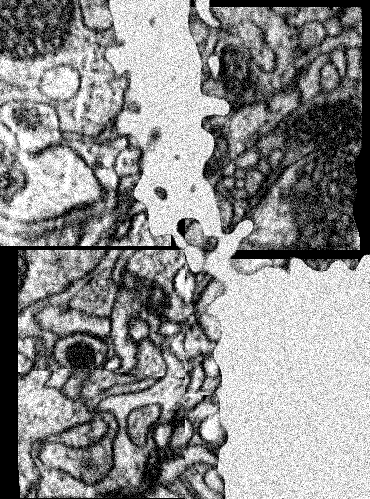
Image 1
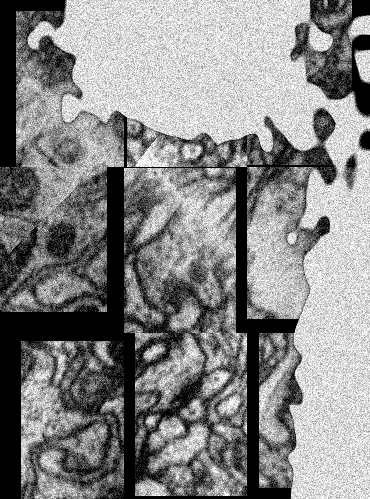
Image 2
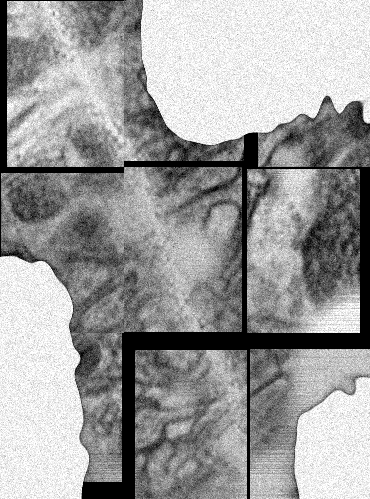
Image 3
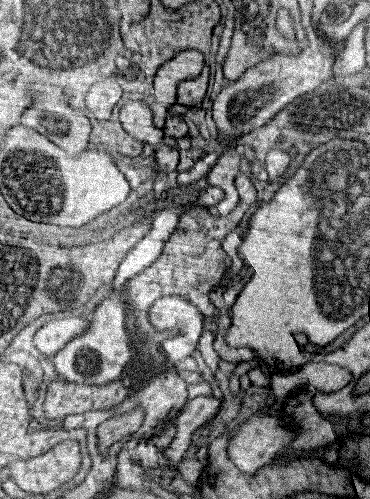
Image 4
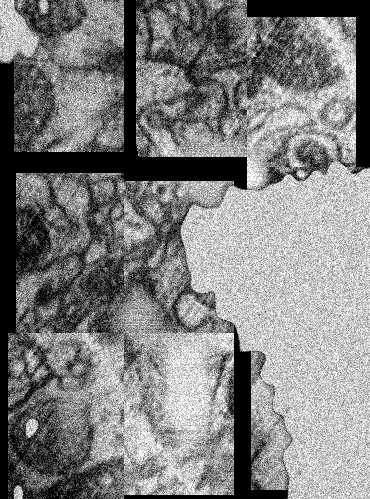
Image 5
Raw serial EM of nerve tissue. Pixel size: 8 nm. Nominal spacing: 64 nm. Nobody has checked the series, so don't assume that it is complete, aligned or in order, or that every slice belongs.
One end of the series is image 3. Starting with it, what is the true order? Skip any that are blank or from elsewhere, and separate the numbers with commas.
3, 5, 1, 2, 4

